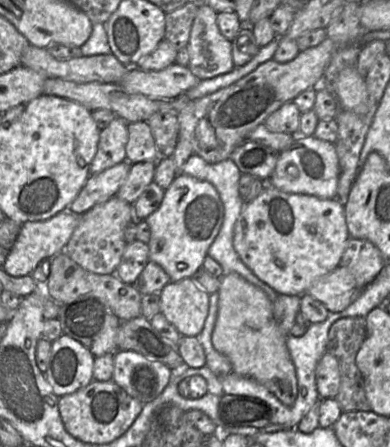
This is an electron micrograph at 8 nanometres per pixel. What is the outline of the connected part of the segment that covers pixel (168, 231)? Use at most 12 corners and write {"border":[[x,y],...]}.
{"border":[[178,173],[144,221],[149,260],[191,278],[223,223],[208,181]]}

